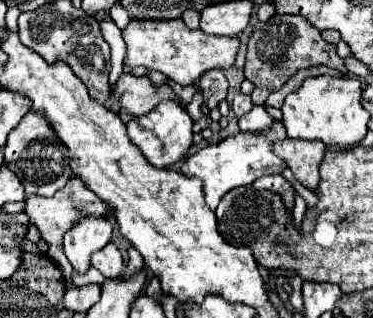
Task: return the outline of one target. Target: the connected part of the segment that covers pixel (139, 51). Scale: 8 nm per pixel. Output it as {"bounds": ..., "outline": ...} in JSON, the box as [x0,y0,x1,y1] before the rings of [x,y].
{"bounds":[122,20,240,86],"outline":[[[130,20],[130,24],[122,30],[122,36],[128,48],[124,60],[126,66],[144,66],[148,70],[158,70],[180,86],[196,84],[208,70],[232,68],[240,50],[238,38],[218,38],[204,34],[202,30],[190,30],[182,20]]]}

